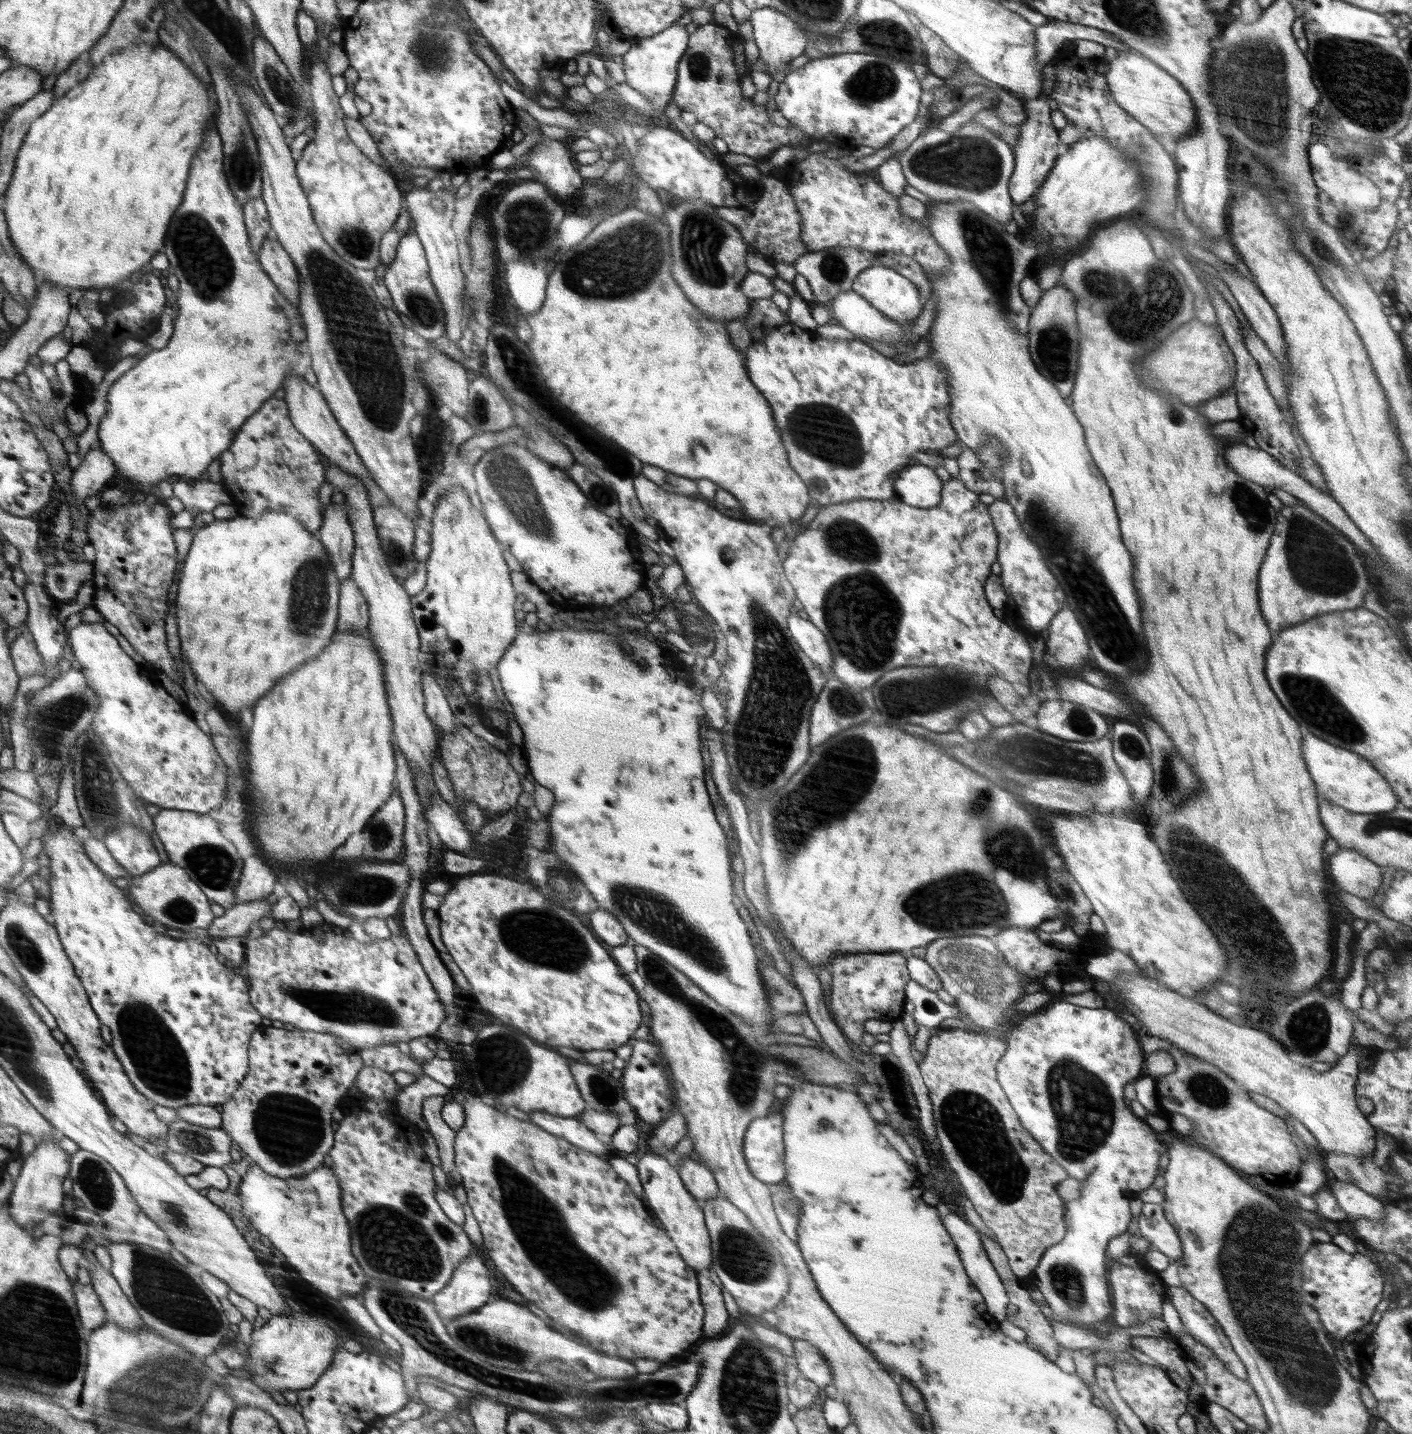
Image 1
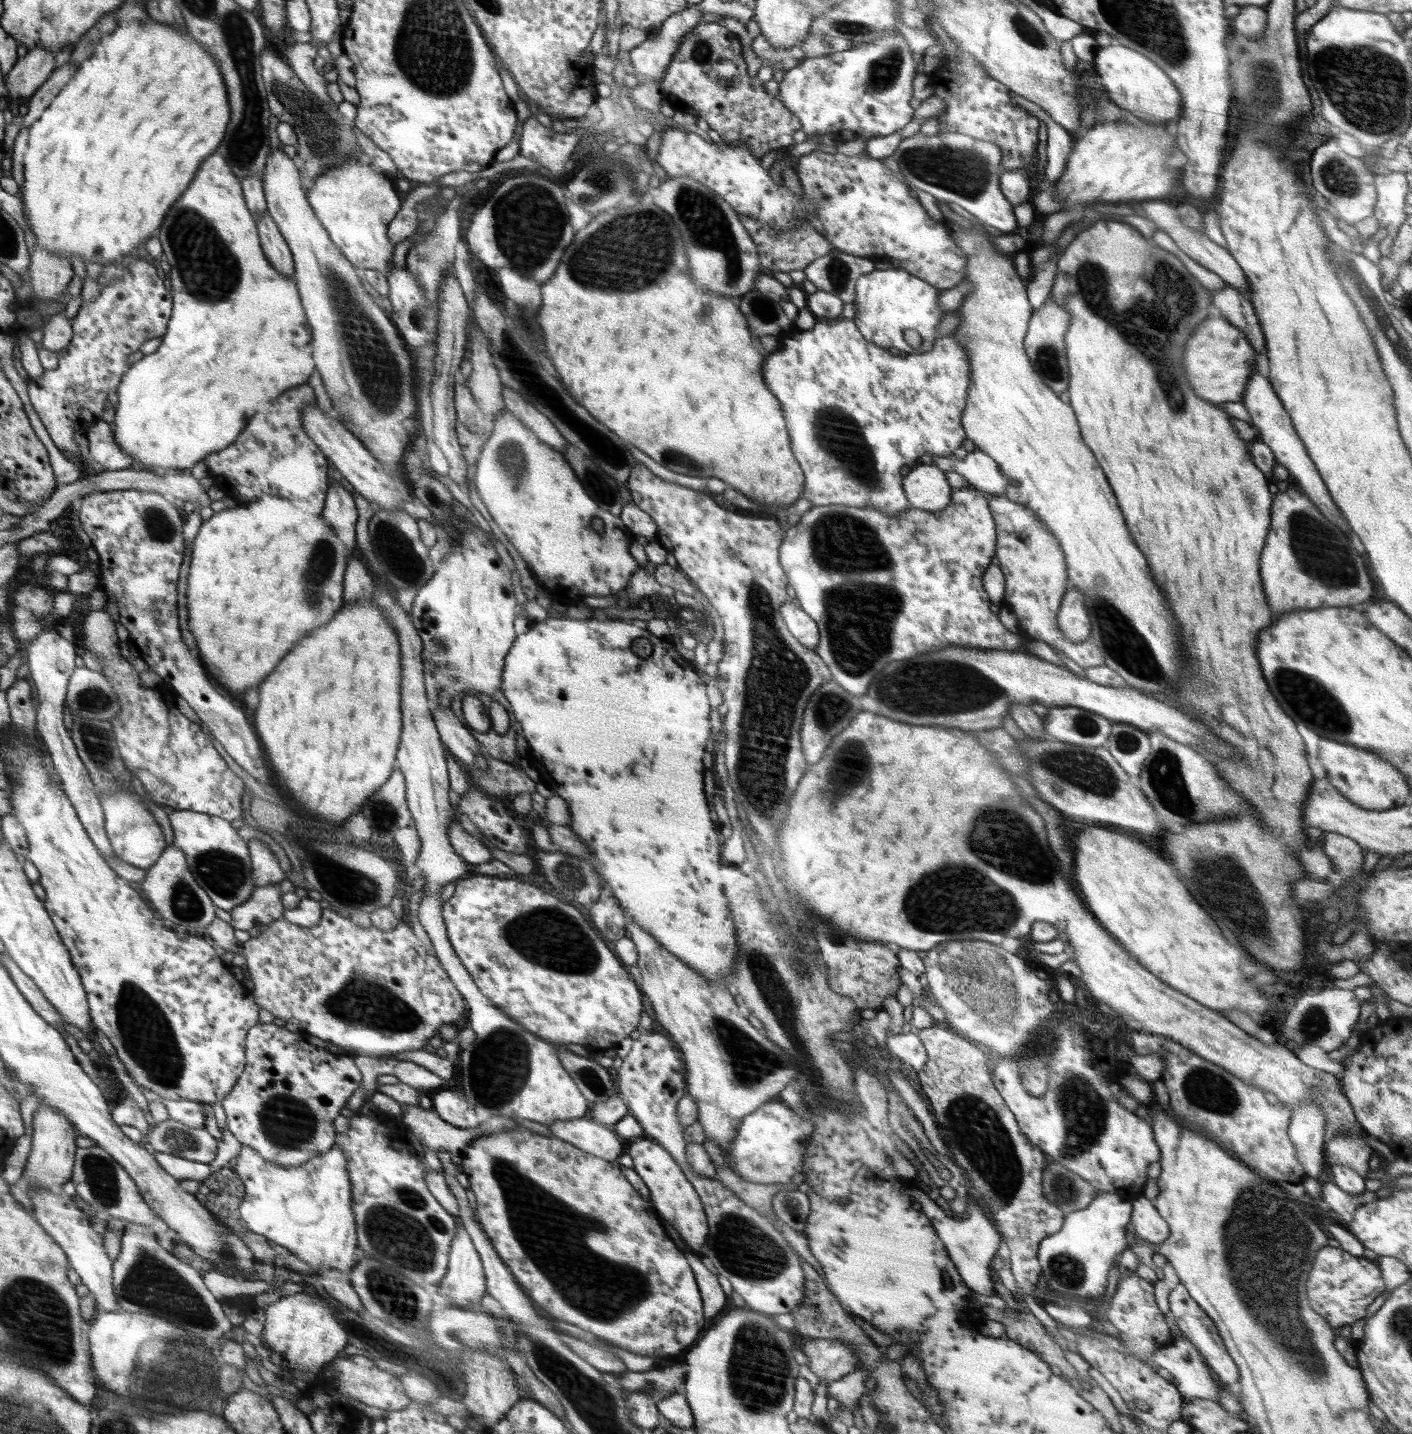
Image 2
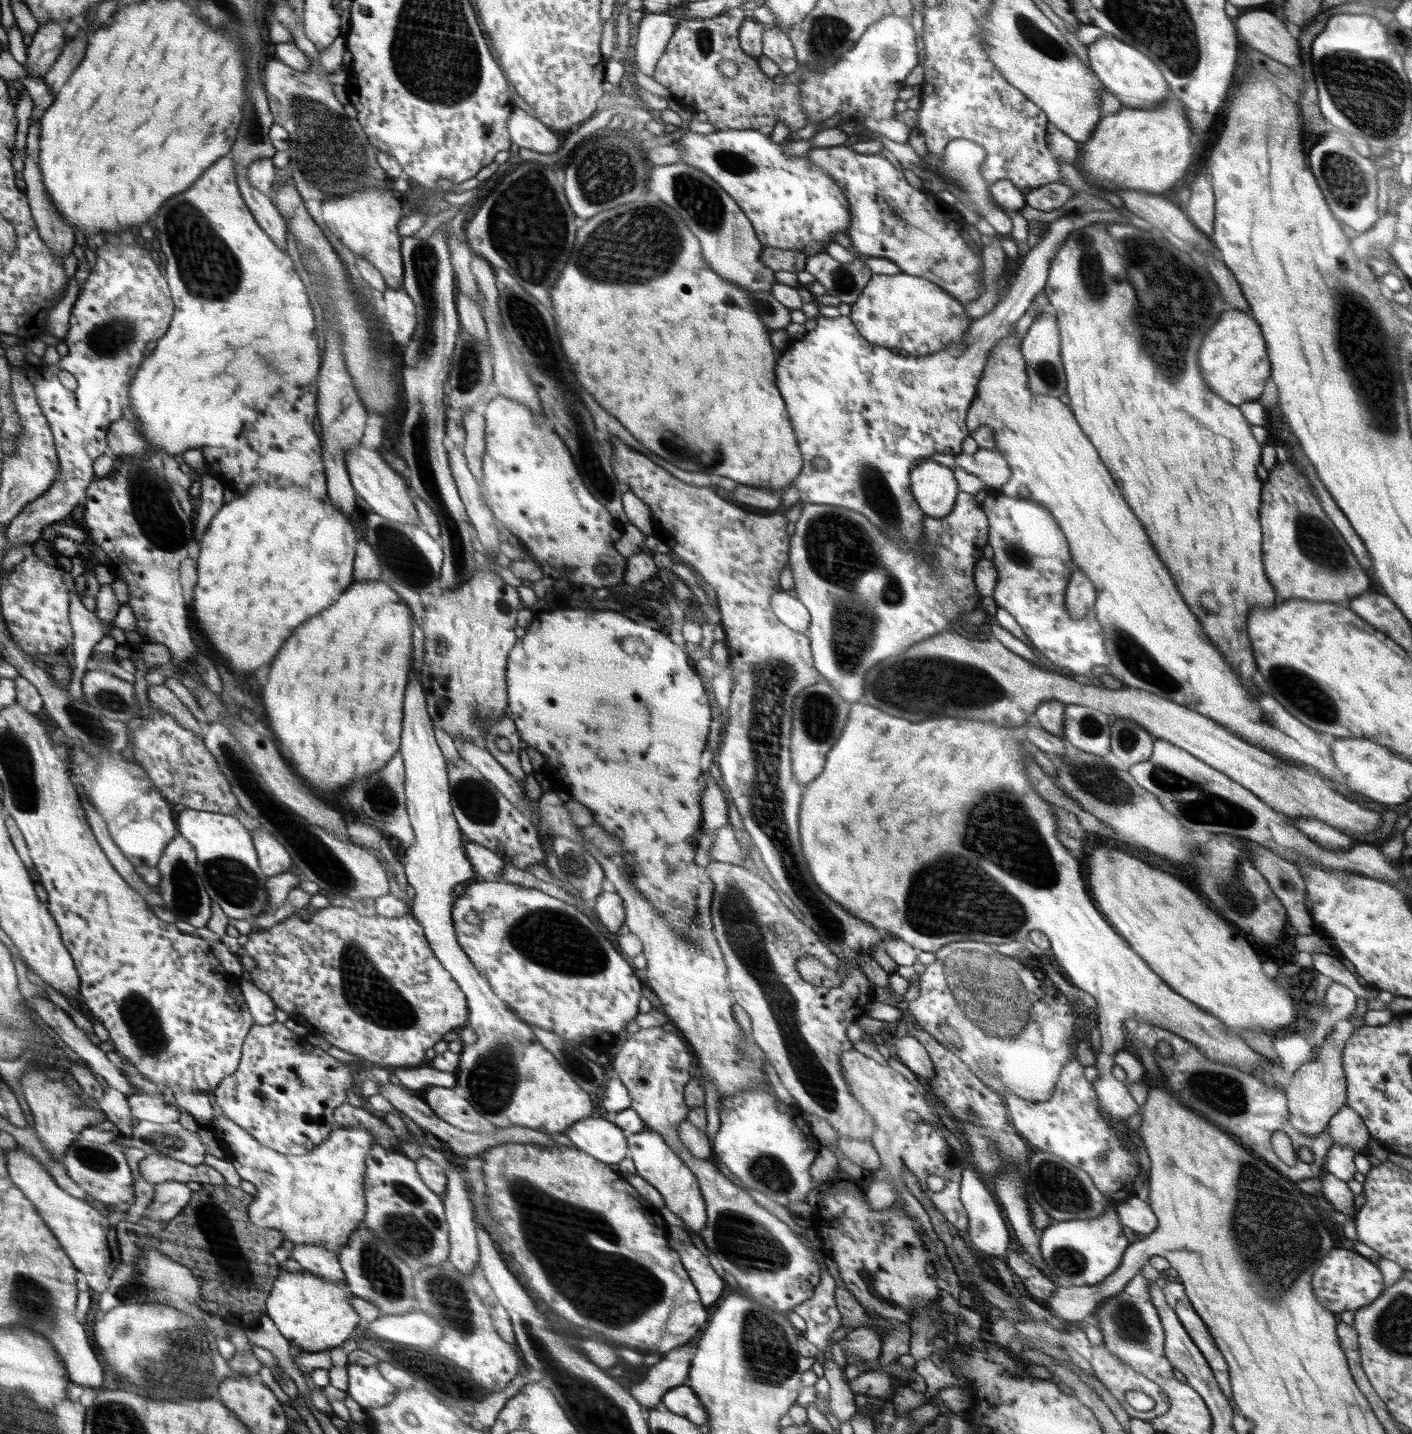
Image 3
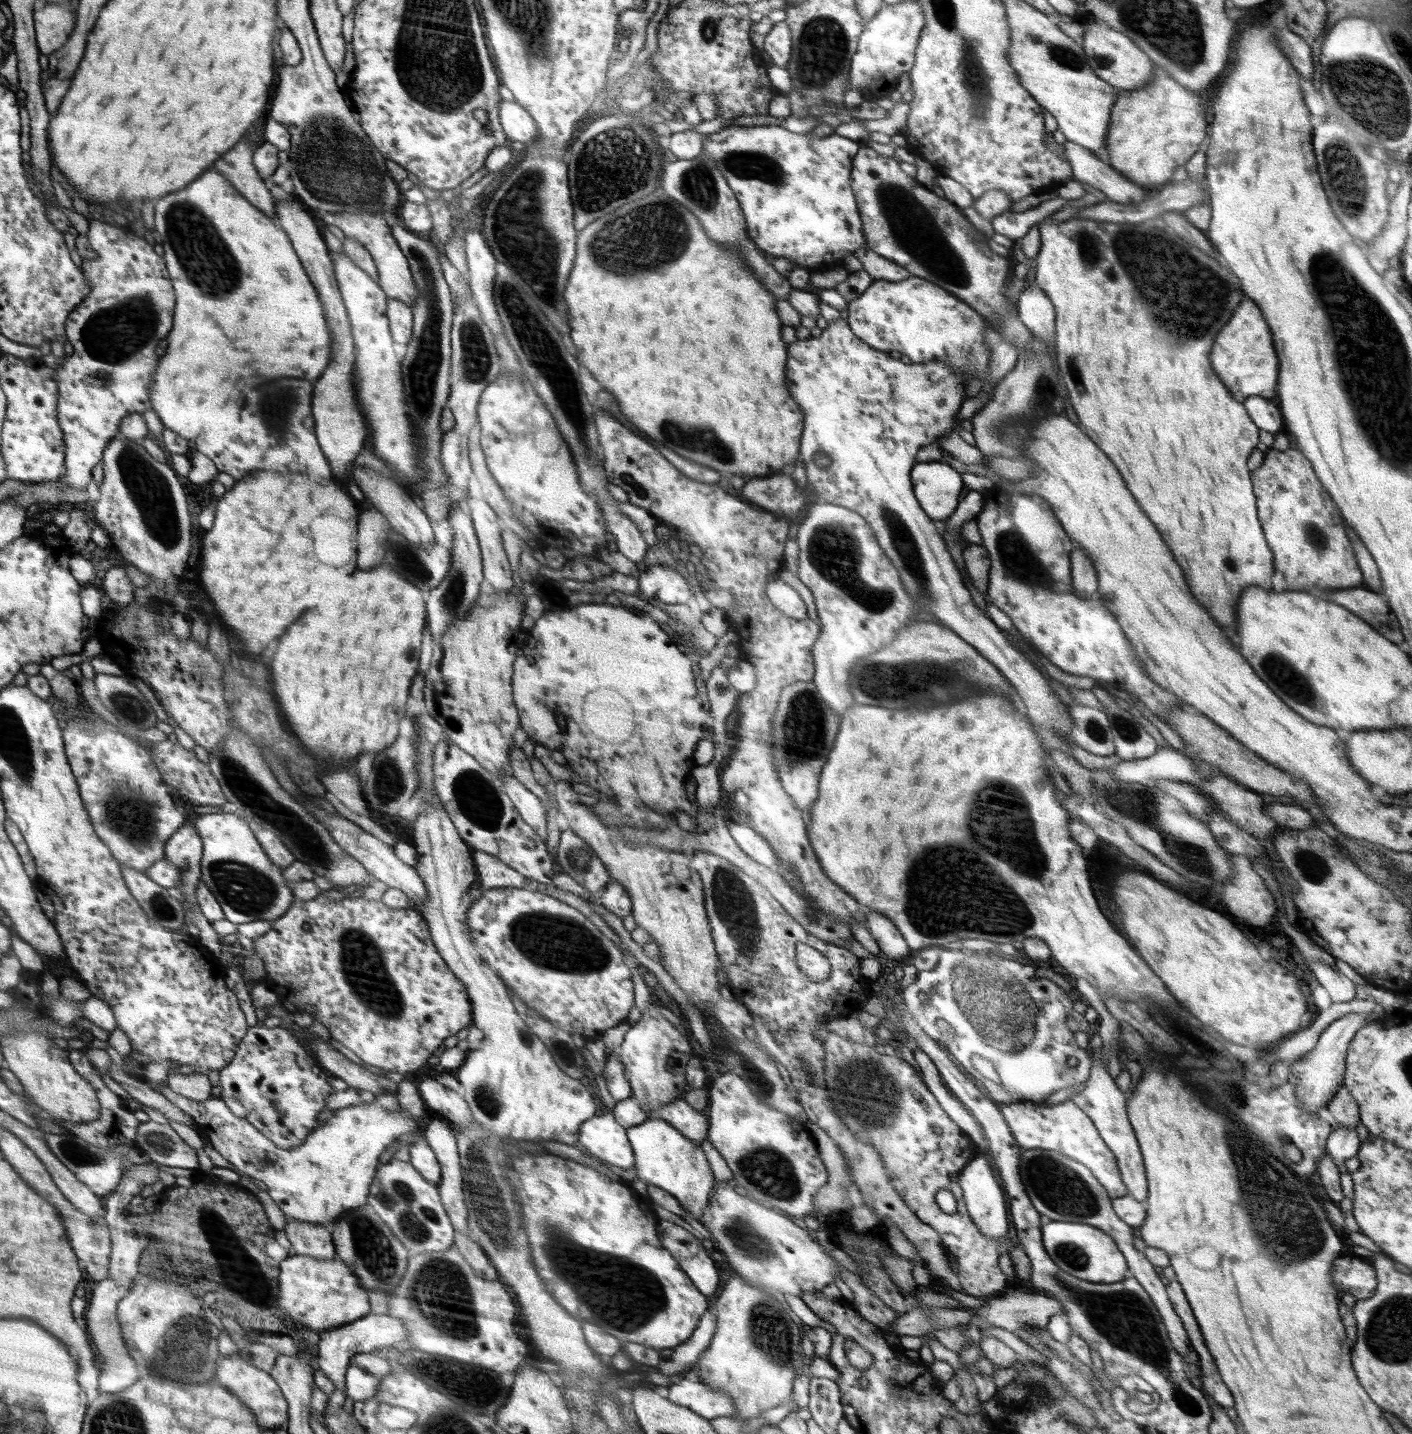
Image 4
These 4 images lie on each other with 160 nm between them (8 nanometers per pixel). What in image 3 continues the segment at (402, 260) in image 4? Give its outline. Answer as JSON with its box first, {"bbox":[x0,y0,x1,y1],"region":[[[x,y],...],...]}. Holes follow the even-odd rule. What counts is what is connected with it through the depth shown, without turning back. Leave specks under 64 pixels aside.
{"bbox":[318,188,404,288],"region":[[[360,188],[348,196],[325,200],[318,214],[320,222],[330,230],[341,244],[346,245],[354,256],[367,260],[375,266],[383,276],[388,288],[402,287],[404,266],[400,256],[400,202],[388,194],[388,190],[378,188]]]}

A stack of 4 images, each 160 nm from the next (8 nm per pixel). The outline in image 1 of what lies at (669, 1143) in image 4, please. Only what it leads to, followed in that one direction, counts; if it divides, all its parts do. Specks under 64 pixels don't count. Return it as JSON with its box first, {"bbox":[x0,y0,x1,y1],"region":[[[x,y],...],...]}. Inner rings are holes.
{"bbox":[637,1153,711,1271],"region":[[[654,1153],[639,1156],[637,1165],[639,1179],[643,1186],[644,1198],[654,1211],[655,1218],[663,1224],[666,1232],[674,1236],[674,1244],[678,1244],[678,1252],[686,1256],[686,1264],[700,1271],[711,1266],[711,1238],[705,1225],[705,1216],[701,1204],[686,1190],[685,1181],[681,1179],[679,1168],[668,1163],[667,1159]]]}

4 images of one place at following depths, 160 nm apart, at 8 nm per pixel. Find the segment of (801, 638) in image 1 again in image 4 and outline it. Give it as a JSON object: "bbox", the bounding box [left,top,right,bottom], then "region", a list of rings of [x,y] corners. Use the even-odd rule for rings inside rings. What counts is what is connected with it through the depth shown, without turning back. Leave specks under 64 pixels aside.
{"bbox":[765,578,808,620],"region":[[[771,578],[765,588],[770,603],[790,618],[804,620],[808,616],[806,604],[796,590],[781,579]]]}

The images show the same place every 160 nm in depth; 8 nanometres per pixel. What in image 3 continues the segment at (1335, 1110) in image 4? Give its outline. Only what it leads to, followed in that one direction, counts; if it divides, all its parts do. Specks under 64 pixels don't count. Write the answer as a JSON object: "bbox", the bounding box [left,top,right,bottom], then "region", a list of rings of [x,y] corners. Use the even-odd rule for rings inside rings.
{"bbox":[1325,1105,1371,1154],"region":[[[1347,1105],[1330,1119],[1325,1132],[1332,1137],[1333,1145],[1352,1147],[1358,1154],[1367,1153],[1371,1136],[1360,1115]]]}

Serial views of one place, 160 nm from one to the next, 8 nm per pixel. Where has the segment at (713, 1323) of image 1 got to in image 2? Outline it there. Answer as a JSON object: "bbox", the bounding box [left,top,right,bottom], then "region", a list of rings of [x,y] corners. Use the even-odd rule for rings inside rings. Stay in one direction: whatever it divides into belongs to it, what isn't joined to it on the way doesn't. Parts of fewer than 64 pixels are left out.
{"bbox":[686,1249,729,1320],"region":[[[686,1249],[686,1258],[690,1262],[690,1268],[694,1272],[694,1276],[699,1288],[701,1300],[703,1302],[703,1315],[705,1320],[714,1318],[716,1314],[720,1314],[722,1310],[726,1310],[729,1298],[724,1294],[718,1277],[702,1263],[702,1257],[692,1251]]]}

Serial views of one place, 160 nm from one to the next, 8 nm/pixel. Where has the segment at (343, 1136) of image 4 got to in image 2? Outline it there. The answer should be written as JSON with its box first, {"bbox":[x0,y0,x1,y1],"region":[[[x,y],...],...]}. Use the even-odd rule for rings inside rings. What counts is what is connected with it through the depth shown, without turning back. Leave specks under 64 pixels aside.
{"bbox":[235,1144,359,1274],"region":[[[334,1144],[328,1153],[314,1157],[301,1166],[278,1166],[266,1161],[254,1149],[242,1145],[240,1154],[235,1158],[235,1170],[242,1177],[245,1185],[245,1198],[241,1202],[242,1220],[246,1221],[252,1232],[266,1236],[280,1246],[284,1246],[298,1260],[306,1262],[314,1274],[319,1270],[337,1270],[349,1274],[359,1262],[357,1230],[352,1212],[352,1183],[347,1171],[347,1161],[342,1147]]]}

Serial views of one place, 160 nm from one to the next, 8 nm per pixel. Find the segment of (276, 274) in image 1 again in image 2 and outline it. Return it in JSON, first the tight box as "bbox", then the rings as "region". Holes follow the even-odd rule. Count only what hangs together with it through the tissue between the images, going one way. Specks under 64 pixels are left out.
{"bbox":[256,212,295,278],"region":[[[263,212],[256,220],[257,231],[260,233],[261,245],[269,263],[284,276],[293,278],[295,264],[288,243],[278,230],[277,224],[272,217]]]}

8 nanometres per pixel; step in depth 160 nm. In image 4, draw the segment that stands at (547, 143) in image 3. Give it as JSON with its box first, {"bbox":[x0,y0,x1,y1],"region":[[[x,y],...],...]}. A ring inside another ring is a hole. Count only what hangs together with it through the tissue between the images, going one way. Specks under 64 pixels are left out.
{"bbox":[500,101,538,145],"region":[[[506,101],[501,104],[500,112],[502,128],[512,141],[518,140],[528,145],[537,139],[538,126],[522,105],[516,101]]]}

